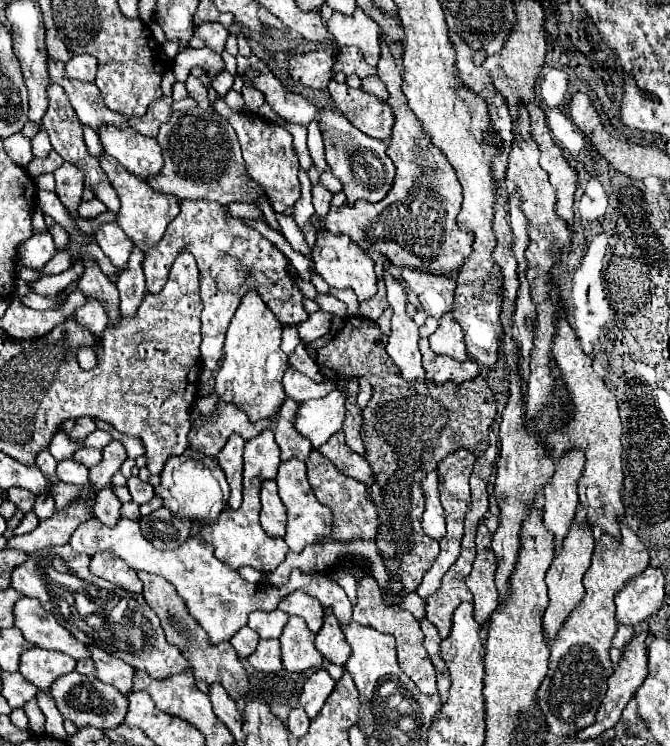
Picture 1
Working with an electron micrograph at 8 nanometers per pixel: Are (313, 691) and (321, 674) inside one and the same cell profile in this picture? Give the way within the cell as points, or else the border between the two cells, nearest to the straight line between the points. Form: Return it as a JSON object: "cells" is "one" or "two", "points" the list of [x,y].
{"cells":"one","points":[[321,683]]}

